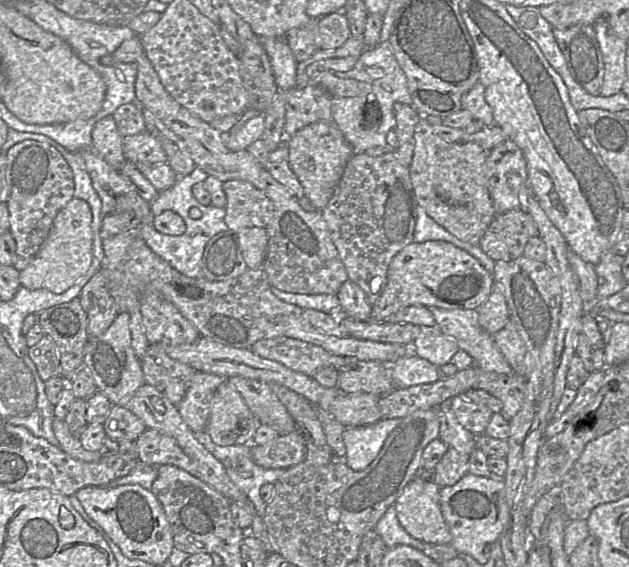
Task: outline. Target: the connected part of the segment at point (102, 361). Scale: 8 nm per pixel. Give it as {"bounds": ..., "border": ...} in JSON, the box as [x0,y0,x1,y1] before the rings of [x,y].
{"bounds":[83,312,145,406],"border":[[[119,312],[110,327],[100,336],[89,337],[84,348],[83,365],[91,372],[98,391],[105,394],[113,405],[125,406],[134,393],[145,384],[141,360],[131,344],[130,314]]]}

